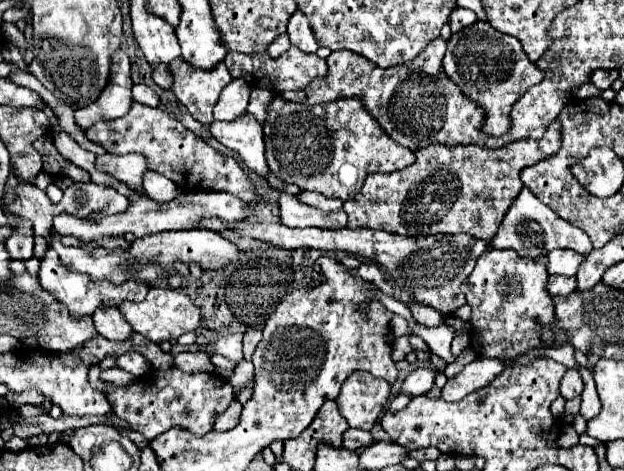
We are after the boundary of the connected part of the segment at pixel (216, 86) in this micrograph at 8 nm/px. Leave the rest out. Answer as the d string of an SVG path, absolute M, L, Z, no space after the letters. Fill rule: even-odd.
M176 59L176 67L172 67L174 75L174 95L186 105L190 115L208 125L212 123L212 109L222 93L222 89L232 81L226 65L220 63L216 71L192 71L184 59Z

